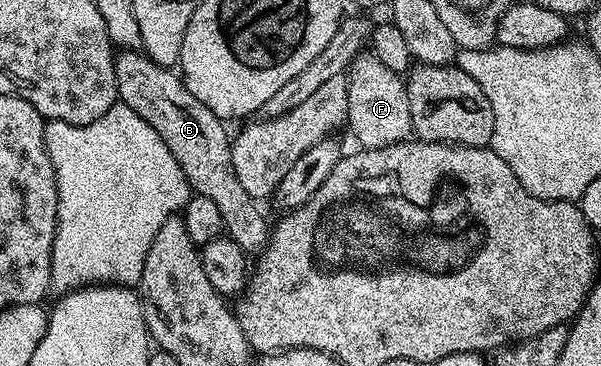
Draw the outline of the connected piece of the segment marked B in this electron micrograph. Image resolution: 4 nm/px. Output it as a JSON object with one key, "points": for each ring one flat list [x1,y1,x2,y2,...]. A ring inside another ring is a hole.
{"points":[[121,50,115,60,114,81,119,102,134,109,134,113,166,141,166,149,174,153,174,161,178,161,189,188,195,194,210,197,210,201,218,205,227,238,233,239,245,253,263,251,268,243,270,223,260,216,257,200,242,189,238,173,234,173,230,131,228,135,225,120,210,113,210,109,186,89,183,78,173,68,158,65,143,50]]}

